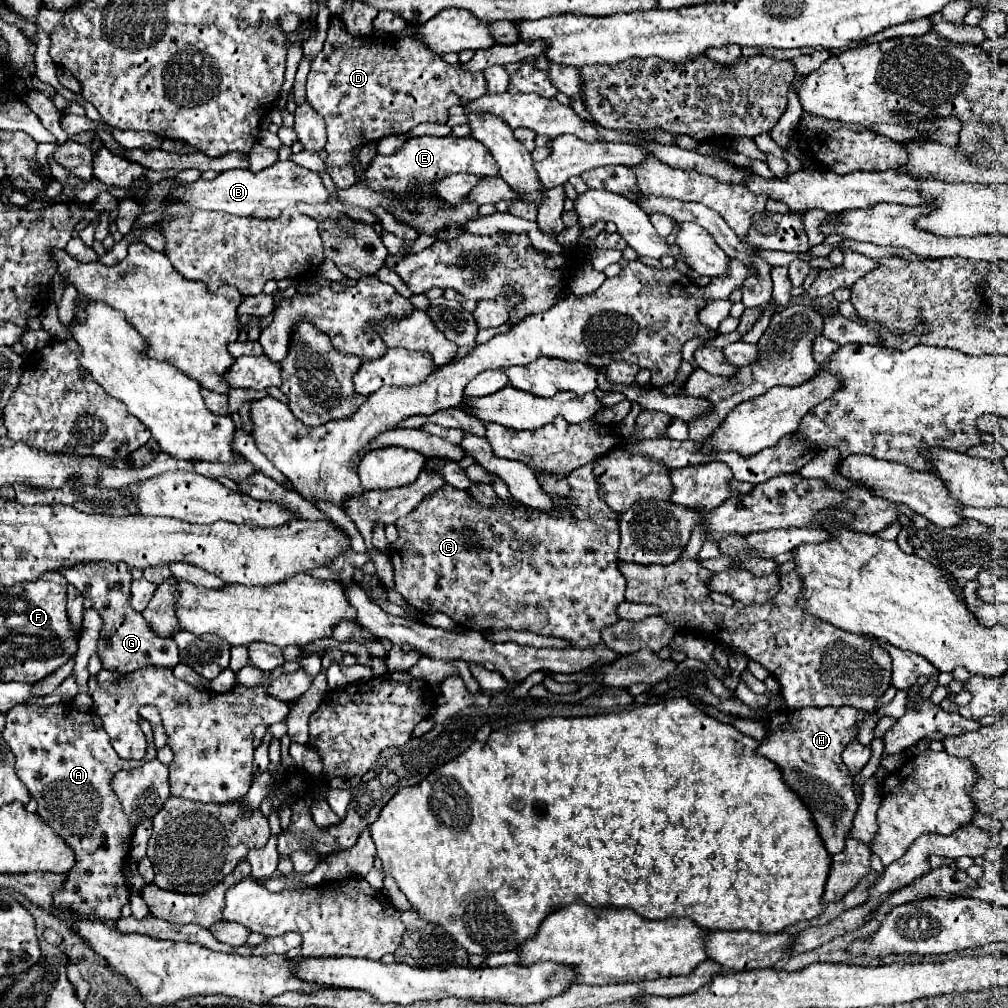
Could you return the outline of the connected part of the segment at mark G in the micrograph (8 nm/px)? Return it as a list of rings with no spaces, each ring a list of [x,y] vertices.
[[[86,563],[76,567],[64,567],[60,573],[72,583],[84,597],[92,601],[92,607],[102,615],[104,627],[100,631],[98,641],[98,657],[102,661],[102,669],[106,671],[120,671],[120,673],[132,673],[140,667],[170,667],[174,669],[180,663],[178,647],[172,637],[160,639],[148,627],[148,621],[142,617],[142,613],[134,611],[130,605],[130,583],[132,575],[128,565],[124,563]]]

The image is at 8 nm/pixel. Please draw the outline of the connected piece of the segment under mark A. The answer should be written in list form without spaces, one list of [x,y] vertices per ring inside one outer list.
[[[20,705],[8,711],[4,739],[16,755],[16,775],[28,787],[30,795],[38,801],[38,815],[58,831],[58,835],[74,849],[76,865],[66,873],[66,883],[62,891],[56,891],[54,909],[58,913],[76,913],[80,917],[94,917],[102,921],[120,919],[120,909],[130,901],[130,889],[122,873],[122,861],[128,857],[132,831],[128,817],[124,815],[116,795],[112,793],[110,779],[120,769],[132,769],[157,757],[157,748],[152,739],[152,725],[146,719],[140,719],[140,727],[146,735],[148,750],[141,760],[124,760],[112,747],[108,733],[102,727],[102,719],[94,713],[82,713],[72,705]]]

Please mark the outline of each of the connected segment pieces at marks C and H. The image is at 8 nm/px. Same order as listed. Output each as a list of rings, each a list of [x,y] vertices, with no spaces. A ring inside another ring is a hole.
[[[592,463],[580,467],[578,471],[570,473],[566,479],[558,479],[556,475],[546,475],[546,473],[538,473],[536,477],[540,477],[540,485],[556,495],[554,499],[554,513],[540,513],[536,509],[524,507],[524,505],[516,505],[510,507],[506,503],[498,503],[496,507],[484,507],[480,505],[468,491],[458,491],[456,487],[446,485],[444,489],[428,495],[428,499],[424,499],[412,513],[408,513],[406,517],[400,517],[396,527],[400,533],[400,539],[390,545],[386,549],[386,555],[390,557],[392,565],[394,565],[394,581],[396,581],[396,591],[402,595],[402,599],[414,607],[416,611],[424,613],[424,615],[434,615],[434,613],[446,613],[454,623],[466,627],[466,629],[476,631],[494,631],[514,629],[514,631],[532,631],[536,635],[552,635],[552,637],[562,637],[562,639],[570,639],[574,647],[596,647],[602,643],[600,639],[600,631],[612,623],[618,621],[616,615],[616,607],[618,603],[624,601],[624,589],[626,589],[626,581],[622,577],[622,573],[616,567],[616,551],[618,551],[618,513],[612,511],[600,497],[598,497],[598,487],[596,487],[596,479],[592,475]]]
[[[824,707],[824,709],[800,709],[800,711],[784,709],[784,711],[770,715],[768,737],[762,741],[762,745],[758,749],[760,755],[772,759],[780,767],[788,787],[792,791],[796,791],[796,795],[810,809],[810,813],[814,815],[814,819],[818,823],[820,837],[824,839],[824,845],[826,845],[828,853],[832,853],[832,855],[844,851],[846,839],[852,829],[852,819],[858,811],[858,797],[854,793],[854,777],[848,773],[848,767],[844,767],[842,751],[850,741],[856,739],[854,725],[858,721],[862,721],[866,715],[868,715],[866,711],[858,711],[852,707]]]

